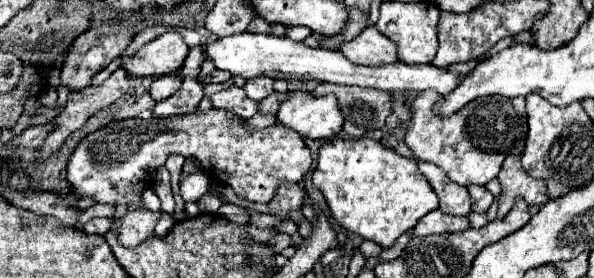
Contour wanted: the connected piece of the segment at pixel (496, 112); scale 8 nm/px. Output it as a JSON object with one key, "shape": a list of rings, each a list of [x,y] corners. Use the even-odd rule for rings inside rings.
{"shape":[[[434,92],[418,94],[412,102],[406,144],[416,160],[440,166],[452,178],[452,182],[460,186],[484,186],[498,176],[506,156],[520,154],[524,150],[524,140],[528,134],[524,98],[476,98],[472,104],[466,104],[448,118],[436,118],[432,114],[432,102],[438,102],[438,94]]]}

